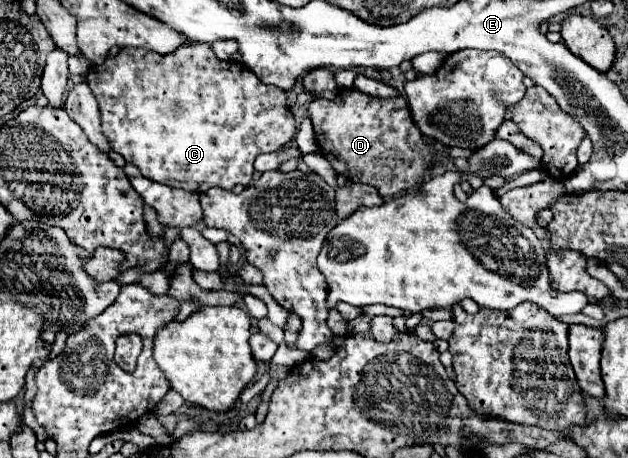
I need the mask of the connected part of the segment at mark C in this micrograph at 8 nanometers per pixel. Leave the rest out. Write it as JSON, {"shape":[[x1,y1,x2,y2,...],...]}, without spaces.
{"shape":[[196,43,196,45,186,45,182,49,176,49,174,53,168,55,158,55,158,53,150,53,144,49,134,49,134,47,124,47,120,49,120,53,116,57,108,57,106,63,96,65,88,71,86,81,94,93,94,97,98,99,98,107,100,107,100,121,102,121,102,133,108,139,110,147,120,153,126,163,132,163,140,169,140,173,146,179,164,183,168,187,176,187,176,189,184,189,184,191,192,191,192,193,206,193,212,187,220,187,220,189,232,189,234,185,242,183,248,185,252,181,254,175,254,159,260,153,274,153,280,147,284,147,288,141,292,141,294,133,296,133,296,121,292,111,288,109,288,101,286,101,286,93,274,85,262,85,262,81,258,81,258,77,254,77,254,73,250,73,250,69,242,67,240,63,228,63,228,61,218,61,212,47,208,43]]}

